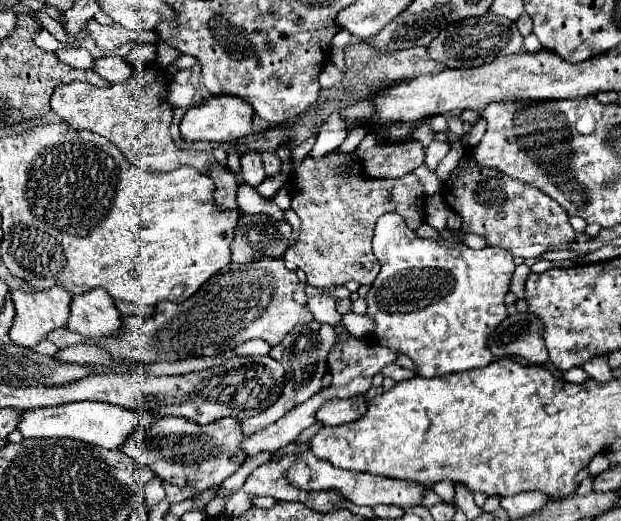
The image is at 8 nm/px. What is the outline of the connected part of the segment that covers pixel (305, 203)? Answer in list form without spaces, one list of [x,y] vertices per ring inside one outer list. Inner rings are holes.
[[[332,151],[318,161],[312,155],[306,155],[300,165],[294,169],[290,177],[290,195],[292,195],[292,211],[300,217],[300,231],[298,231],[298,241],[286,251],[284,259],[294,263],[298,269],[306,273],[306,283],[312,287],[330,287],[330,285],[344,285],[348,281],[356,281],[358,285],[372,285],[380,263],[376,261],[372,253],[372,233],[376,219],[384,213],[398,213],[404,217],[406,225],[410,229],[418,229],[424,223],[424,189],[418,181],[416,175],[408,173],[400,179],[370,179],[364,175],[362,169],[354,171],[352,167],[358,165],[354,161],[356,153],[340,153]]]

